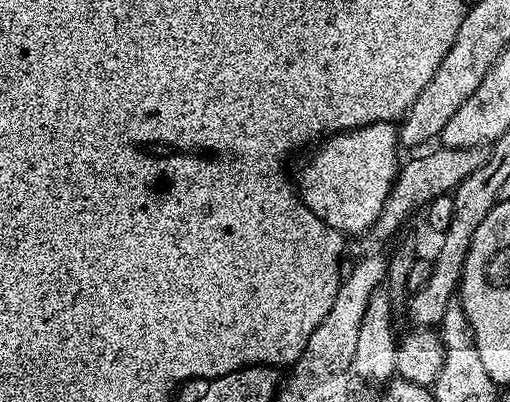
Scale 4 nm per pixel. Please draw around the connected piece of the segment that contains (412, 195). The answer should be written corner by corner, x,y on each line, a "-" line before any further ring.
436,146
436,149
429,156
420,156
417,160
406,161
405,159
399,169
392,192
386,198
385,208
372,226
371,238
376,240
390,239
403,226
404,219
411,214
412,208
423,209
428,201
434,197
455,193
456,187
466,178
470,178
470,174
474,174
474,170
478,170
478,166
482,166
482,162
486,162
488,153
489,149
484,146
479,148

